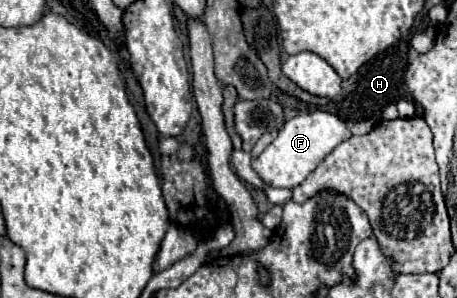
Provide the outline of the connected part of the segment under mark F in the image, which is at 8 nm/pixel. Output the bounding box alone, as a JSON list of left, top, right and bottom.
[251,110,351,189]

